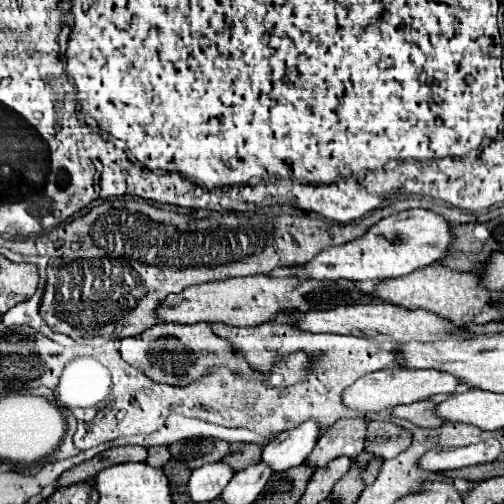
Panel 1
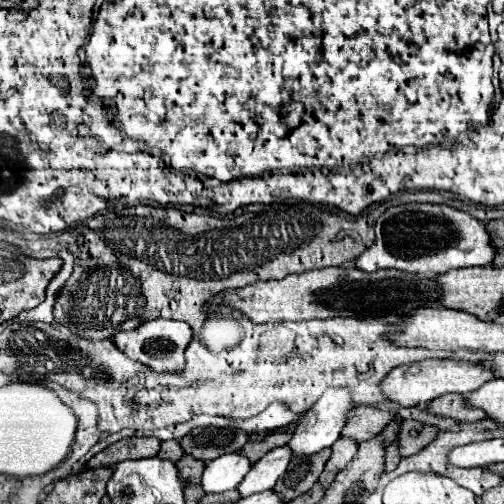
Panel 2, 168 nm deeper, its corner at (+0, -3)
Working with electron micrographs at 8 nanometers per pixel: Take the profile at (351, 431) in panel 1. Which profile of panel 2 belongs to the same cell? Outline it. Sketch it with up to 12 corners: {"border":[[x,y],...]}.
{"border":[[359,406],[351,410],[343,436],[357,444],[377,436],[393,412]]}

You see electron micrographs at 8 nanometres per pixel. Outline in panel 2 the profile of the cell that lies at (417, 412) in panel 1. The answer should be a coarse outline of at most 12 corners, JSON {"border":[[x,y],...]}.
{"border":[[445,396],[429,402],[427,412],[459,422],[485,418],[483,410],[463,406],[465,396]]}

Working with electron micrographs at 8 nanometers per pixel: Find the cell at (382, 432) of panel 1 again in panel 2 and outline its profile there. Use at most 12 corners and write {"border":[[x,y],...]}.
{"border":[[417,420],[399,426],[399,452],[411,456],[433,442],[437,428]]}

